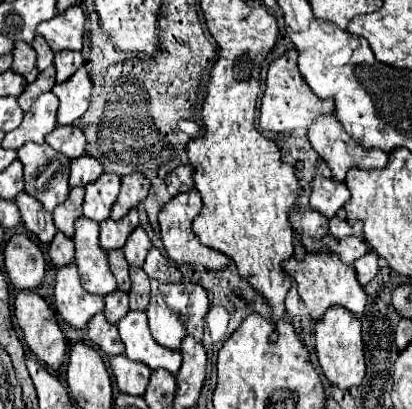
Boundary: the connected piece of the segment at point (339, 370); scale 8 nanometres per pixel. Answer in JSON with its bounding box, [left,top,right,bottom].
[315,306,367,390]

